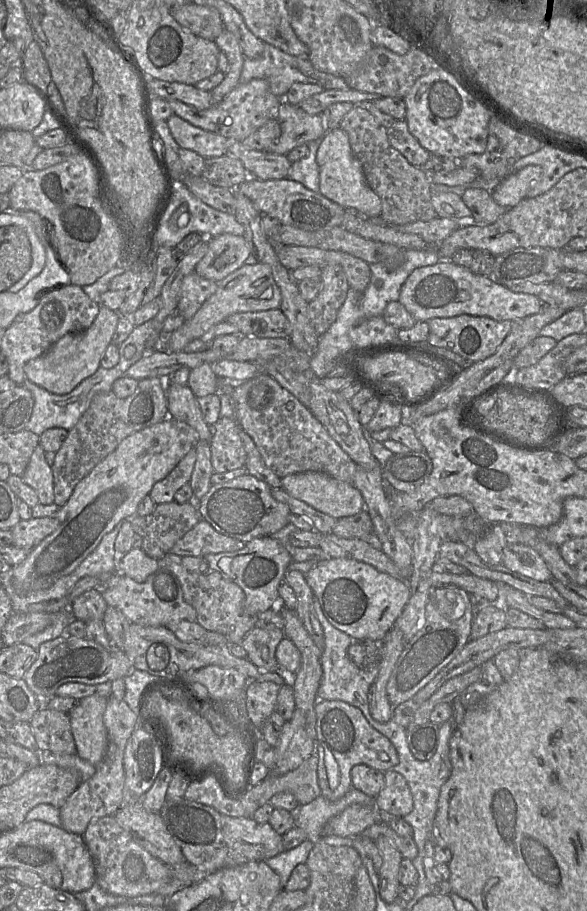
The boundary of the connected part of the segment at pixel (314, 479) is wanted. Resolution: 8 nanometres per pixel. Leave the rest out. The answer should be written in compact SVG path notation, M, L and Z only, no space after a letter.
M302 472L281 478L282 489L292 497L336 519L365 509L360 491L352 484L321 472Z

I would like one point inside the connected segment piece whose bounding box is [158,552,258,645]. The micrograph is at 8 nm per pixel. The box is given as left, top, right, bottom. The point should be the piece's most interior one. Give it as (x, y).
(220, 604)

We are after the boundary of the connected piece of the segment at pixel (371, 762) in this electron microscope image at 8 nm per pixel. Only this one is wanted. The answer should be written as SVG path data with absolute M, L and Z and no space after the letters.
M318 700L314 710L318 741L315 742L317 777L324 798L337 801L350 790L351 769L355 765L364 764L382 772L397 765L399 757L393 744L367 722L358 708L340 700Z

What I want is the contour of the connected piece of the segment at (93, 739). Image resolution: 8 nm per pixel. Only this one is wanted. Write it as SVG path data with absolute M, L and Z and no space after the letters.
M92 694L82 698L68 715L76 754L96 766L107 749L107 730L103 723L108 697Z

